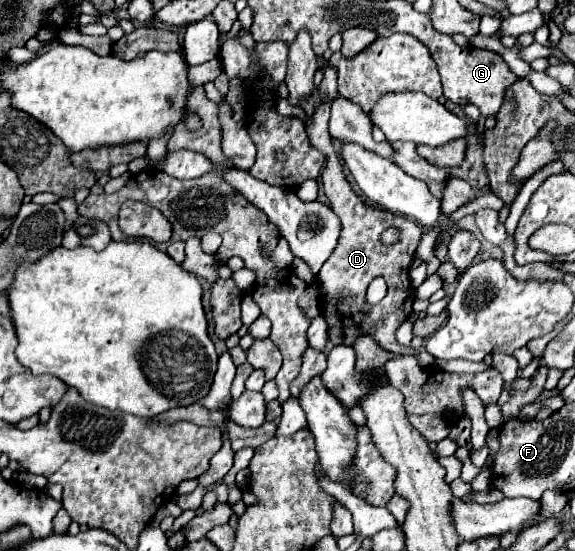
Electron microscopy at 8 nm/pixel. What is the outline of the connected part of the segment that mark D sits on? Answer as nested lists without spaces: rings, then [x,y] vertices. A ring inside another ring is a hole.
[[[318,104],[312,116],[312,124],[306,128],[310,144],[328,156],[326,168],[322,172],[322,186],[330,200],[330,208],[340,216],[342,222],[340,244],[336,246],[336,252],[326,260],[316,280],[322,316],[328,322],[328,336],[334,346],[352,346],[356,338],[370,334],[380,344],[380,348],[388,352],[415,355],[416,351],[411,346],[403,347],[396,342],[396,330],[412,314],[416,290],[412,288],[408,270],[422,236],[422,226],[414,224],[414,220],[406,216],[392,214],[388,210],[378,210],[362,202],[362,198],[352,190],[350,182],[346,180],[346,174],[342,172],[342,164],[338,160],[338,154],[332,146],[332,136],[328,132],[328,120],[330,120],[330,104]],[[386,228],[400,230],[398,242],[390,246],[384,246],[380,242],[380,234]],[[376,276],[382,276],[386,280],[388,294],[378,304],[370,306],[366,302],[366,288]]]

